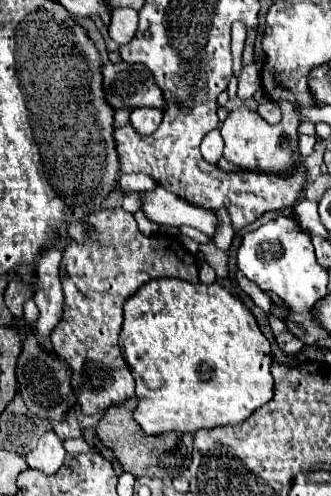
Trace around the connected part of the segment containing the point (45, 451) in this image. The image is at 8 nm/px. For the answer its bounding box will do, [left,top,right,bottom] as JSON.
[25,431,65,475]

